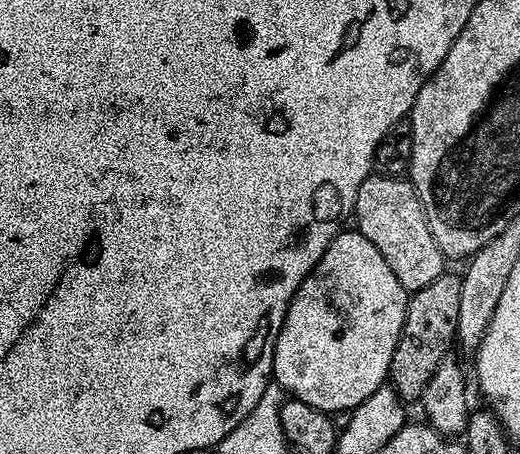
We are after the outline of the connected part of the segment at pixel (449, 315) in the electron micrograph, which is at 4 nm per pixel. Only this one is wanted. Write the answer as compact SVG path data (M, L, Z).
M446 273L435 277L431 285L423 285L423 289L409 295L405 324L391 357L388 377L388 382L397 390L401 400L420 400L421 394L427 389L427 381L431 381L435 369L450 354L449 345L454 344L459 321L460 288L461 275Z

